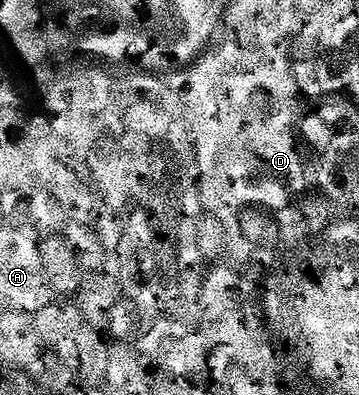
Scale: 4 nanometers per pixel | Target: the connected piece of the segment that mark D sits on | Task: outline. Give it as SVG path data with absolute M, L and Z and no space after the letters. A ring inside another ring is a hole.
M227 44L228 46L216 46L204 50L202 54L191 65L187 67L188 83L182 86L182 97L184 100L184 118L188 122L188 131L192 137L192 147L196 153L196 172L200 184L200 205L203 213L214 214L217 216L239 215L241 211L249 208L263 208L268 212L275 212L296 201L305 193L304 190L314 182L316 173L316 164L320 161L320 154L330 144L334 130L328 126L322 119L316 117L315 113L306 111L306 102L300 93L298 84L292 75L292 64L287 53L283 54L280 48L265 48L259 50L253 46L238 46Z

